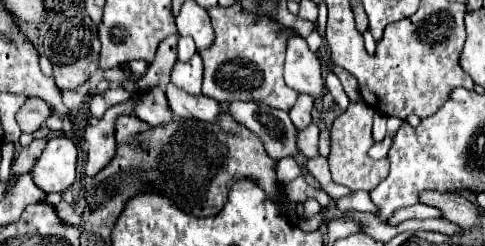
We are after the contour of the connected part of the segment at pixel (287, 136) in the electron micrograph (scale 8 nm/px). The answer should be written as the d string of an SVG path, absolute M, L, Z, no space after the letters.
M232 102L228 110L240 124L260 136L270 158L276 162L282 158L294 158L300 164L302 174L310 174L306 168L308 158L298 148L298 128L290 120L288 112L260 102Z

